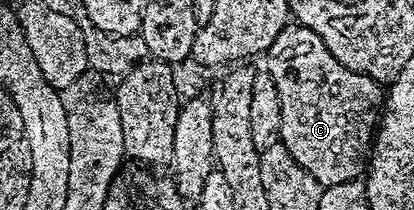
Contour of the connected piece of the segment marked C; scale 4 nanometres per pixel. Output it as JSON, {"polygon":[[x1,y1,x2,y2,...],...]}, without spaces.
{"polygon":[[302,26,296,29,295,33,292,31,286,37,287,45,285,40,282,47,274,53,275,61,271,64,270,83,279,97,281,120,283,116,283,140,287,143,286,151,300,167,319,185,335,190,343,186,339,184,347,184,350,180,357,179,362,172,364,175,368,171,381,127,381,113,385,108,385,88,379,81,343,66,313,30]]}

